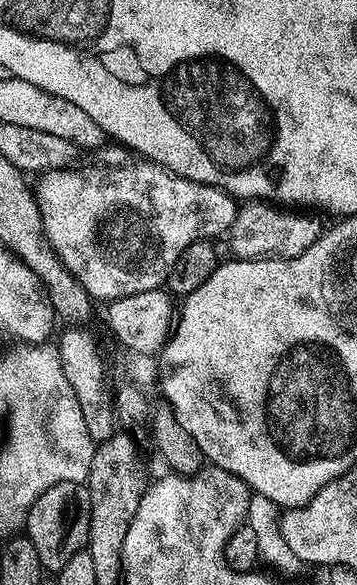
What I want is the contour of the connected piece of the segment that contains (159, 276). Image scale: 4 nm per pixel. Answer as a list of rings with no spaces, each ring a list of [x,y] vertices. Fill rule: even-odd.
[[[151,162],[138,163],[142,164],[124,165],[125,163],[123,163],[121,166],[101,166],[102,168],[69,166],[41,173],[37,177],[36,199],[40,218],[42,219],[42,233],[46,235],[46,241],[50,244],[50,249],[58,256],[62,265],[70,271],[72,278],[76,278],[76,282],[80,286],[84,286],[84,290],[90,295],[91,301],[94,302],[98,302],[98,300],[102,300],[101,302],[119,300],[120,298],[128,298],[128,294],[144,294],[144,290],[162,288],[172,270],[172,266],[176,266],[176,258],[180,258],[180,254],[184,254],[184,250],[188,250],[188,246],[192,246],[194,240],[218,238],[214,236],[220,235],[221,232],[222,235],[229,233],[230,228],[234,225],[234,219],[238,217],[239,205],[236,203],[235,197],[228,195],[224,190],[200,182],[192,182],[183,176],[176,176],[166,168],[161,168],[159,164]]]

